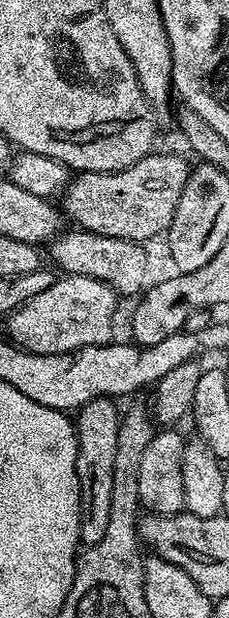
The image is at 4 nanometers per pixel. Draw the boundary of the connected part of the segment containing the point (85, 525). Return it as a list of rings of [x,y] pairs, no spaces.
[[[99,397],[90,403],[86,403],[75,414],[74,424],[76,426],[76,438],[78,439],[78,463],[76,470],[78,471],[78,487],[80,488],[80,539],[85,546],[97,545],[98,542],[106,535],[106,527],[110,524],[110,491],[114,491],[114,455],[118,452],[118,431],[120,430],[121,410],[116,410],[117,402],[115,400]]]

